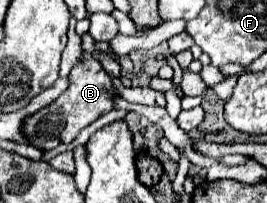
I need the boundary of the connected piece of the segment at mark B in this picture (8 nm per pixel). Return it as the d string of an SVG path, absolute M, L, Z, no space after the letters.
M87 51L81 53L79 63L69 73L69 87L59 95L49 107L37 111L23 123L23 133L27 139L39 147L41 151L49 151L57 147L59 143L71 143L81 129L85 129L89 123L99 119L101 115L115 109L115 97L119 93L113 89L109 75L103 71L101 63Z

